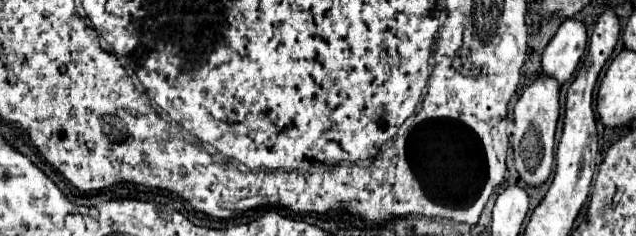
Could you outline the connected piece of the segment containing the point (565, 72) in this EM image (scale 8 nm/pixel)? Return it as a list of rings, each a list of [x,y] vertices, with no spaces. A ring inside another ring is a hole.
[[[579,19],[561,21],[557,33],[551,37],[543,51],[543,73],[553,75],[565,83],[577,69],[587,45],[587,29]]]

